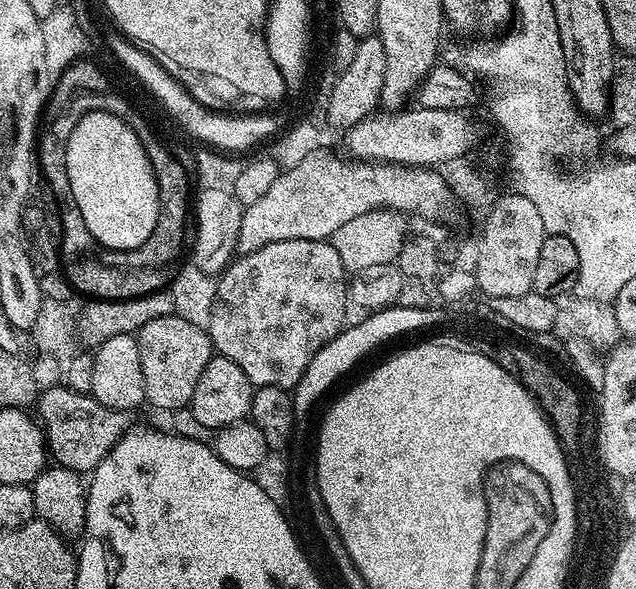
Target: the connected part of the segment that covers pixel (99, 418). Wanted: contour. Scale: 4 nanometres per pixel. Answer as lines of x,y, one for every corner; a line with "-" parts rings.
67,386
59,387
45,387
34,404
35,410
40,411
38,423
44,429
51,459
59,467
69,468
81,474
91,473
128,431
129,413
102,406
102,402
98,402
90,394
75,392

